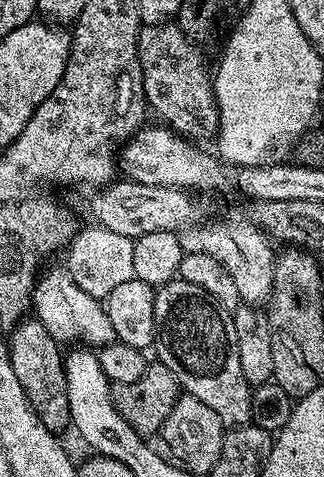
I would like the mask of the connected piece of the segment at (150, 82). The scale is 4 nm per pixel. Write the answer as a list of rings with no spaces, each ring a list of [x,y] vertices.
[[[175,23],[141,27],[138,58],[144,79],[144,98],[149,109],[161,116],[173,132],[192,142],[211,141],[220,131],[213,77],[204,69],[204,60],[195,43]]]

